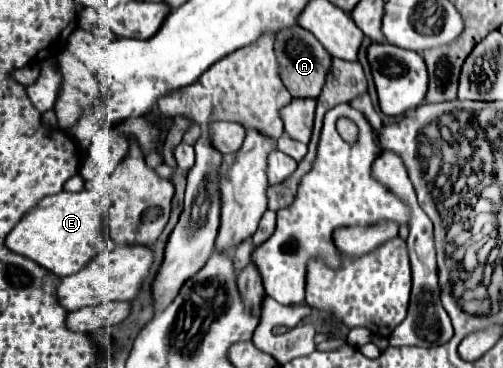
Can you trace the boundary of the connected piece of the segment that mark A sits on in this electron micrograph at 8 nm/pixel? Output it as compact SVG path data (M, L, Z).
M300 26L294 28L282 28L276 34L276 56L280 62L280 74L284 78L284 84L288 92L294 98L318 98L324 84L326 76L332 66L332 56L326 52L326 48L316 40L316 36Z

